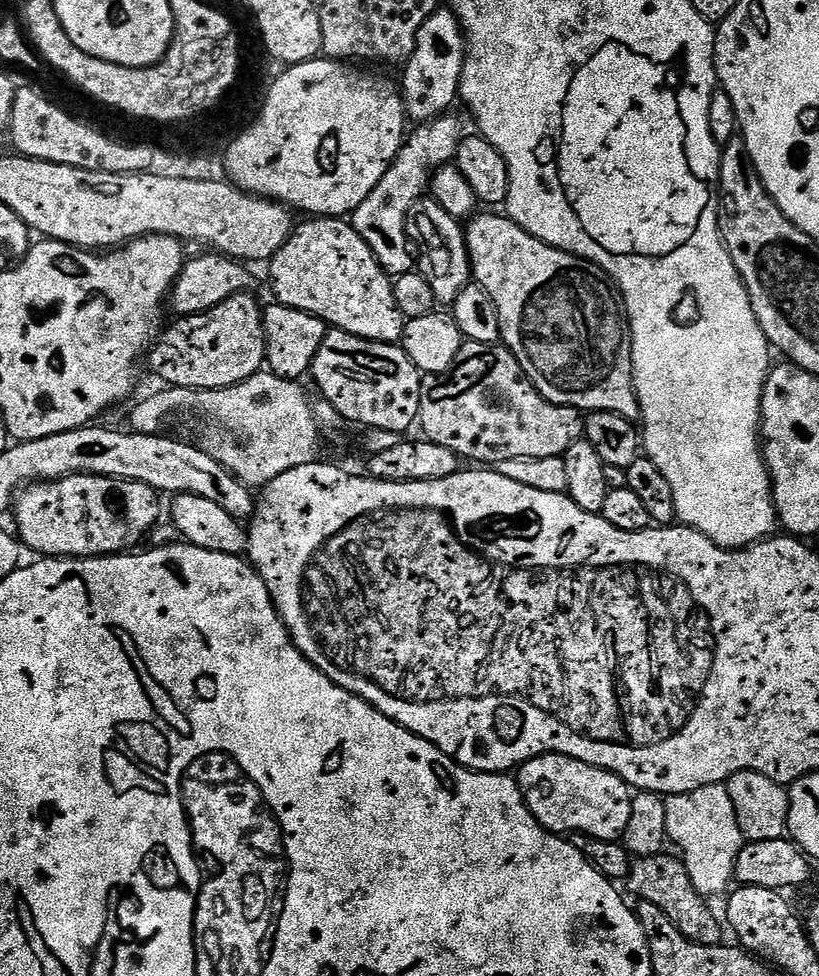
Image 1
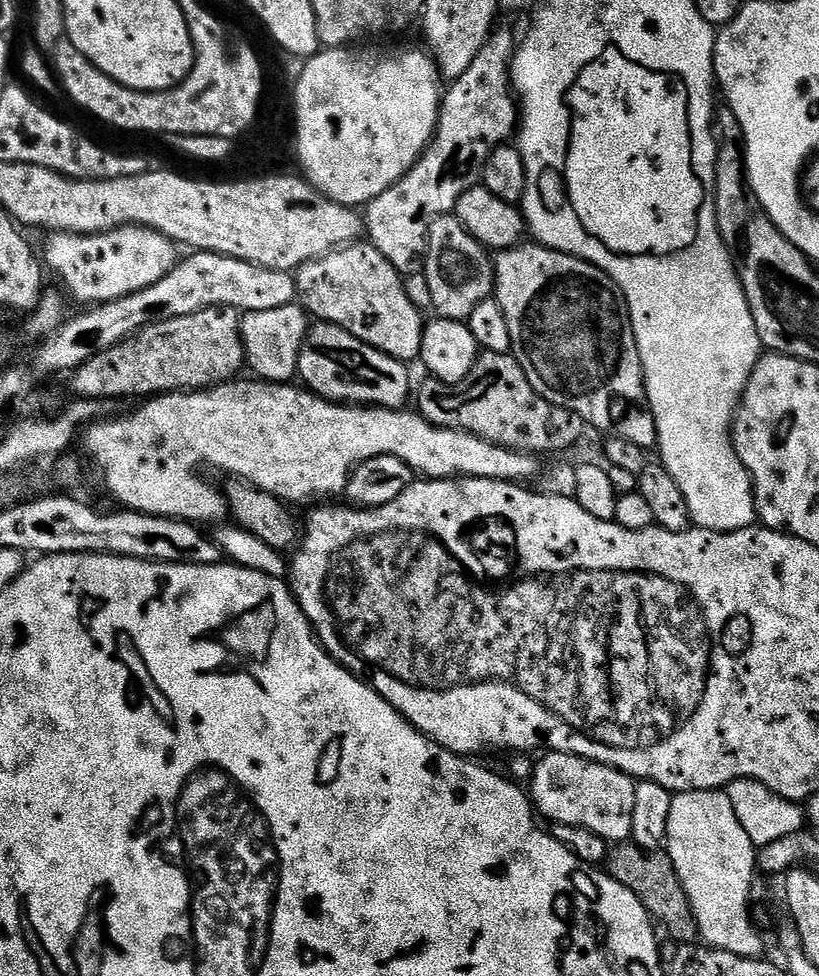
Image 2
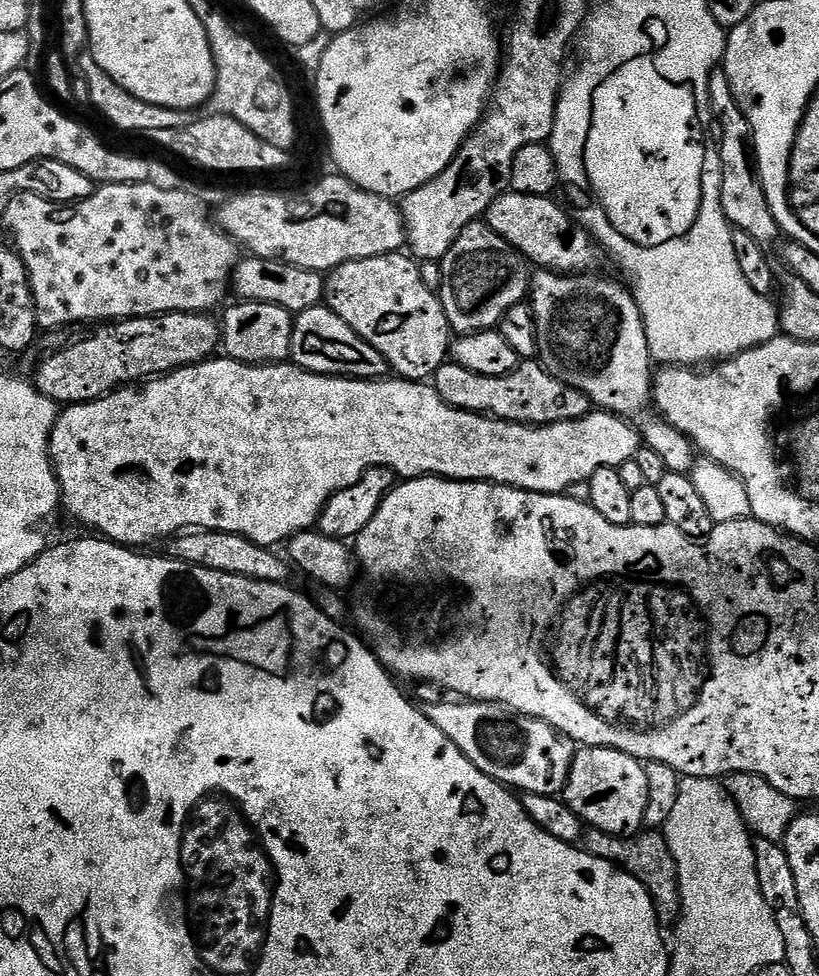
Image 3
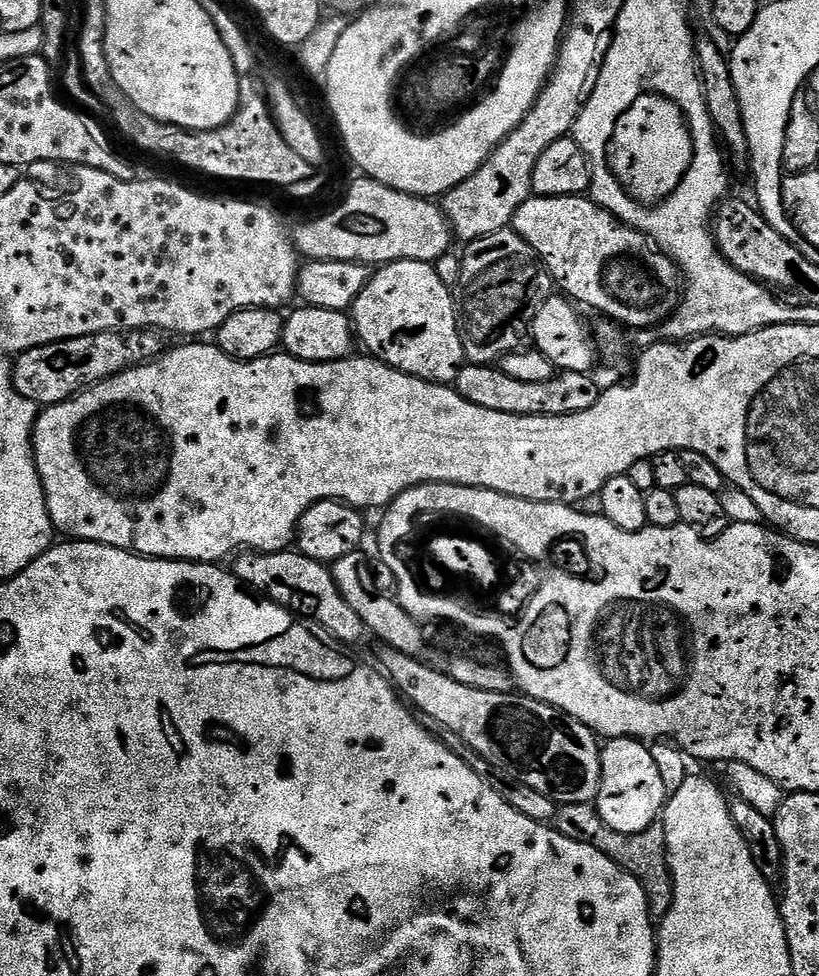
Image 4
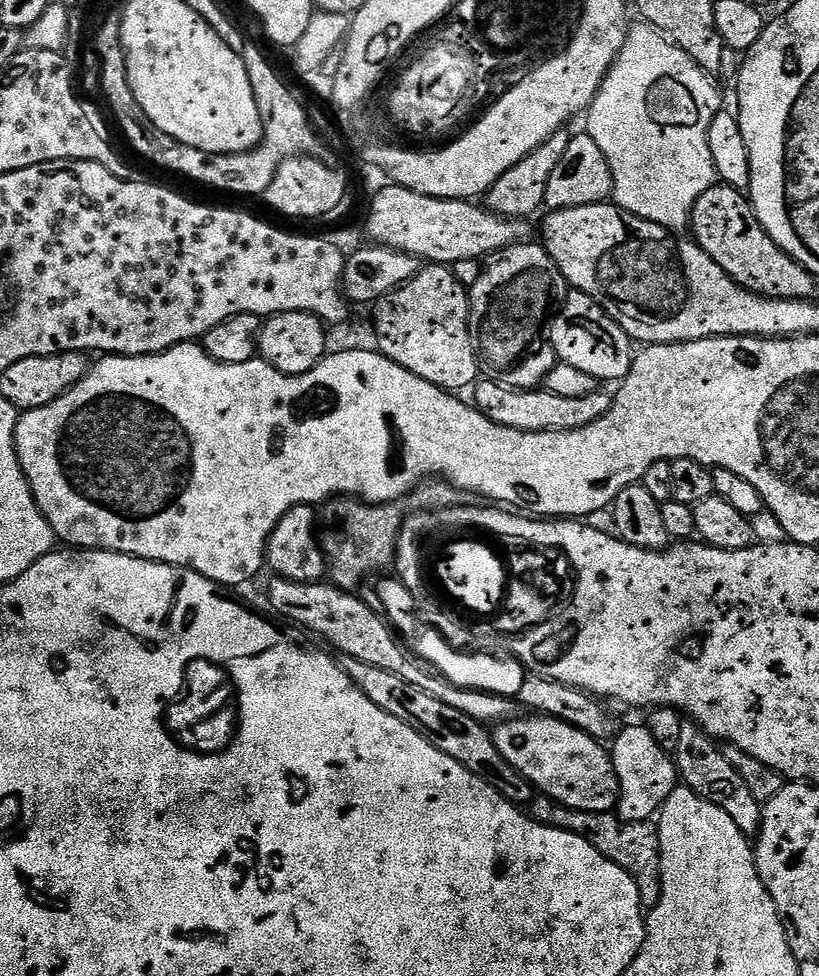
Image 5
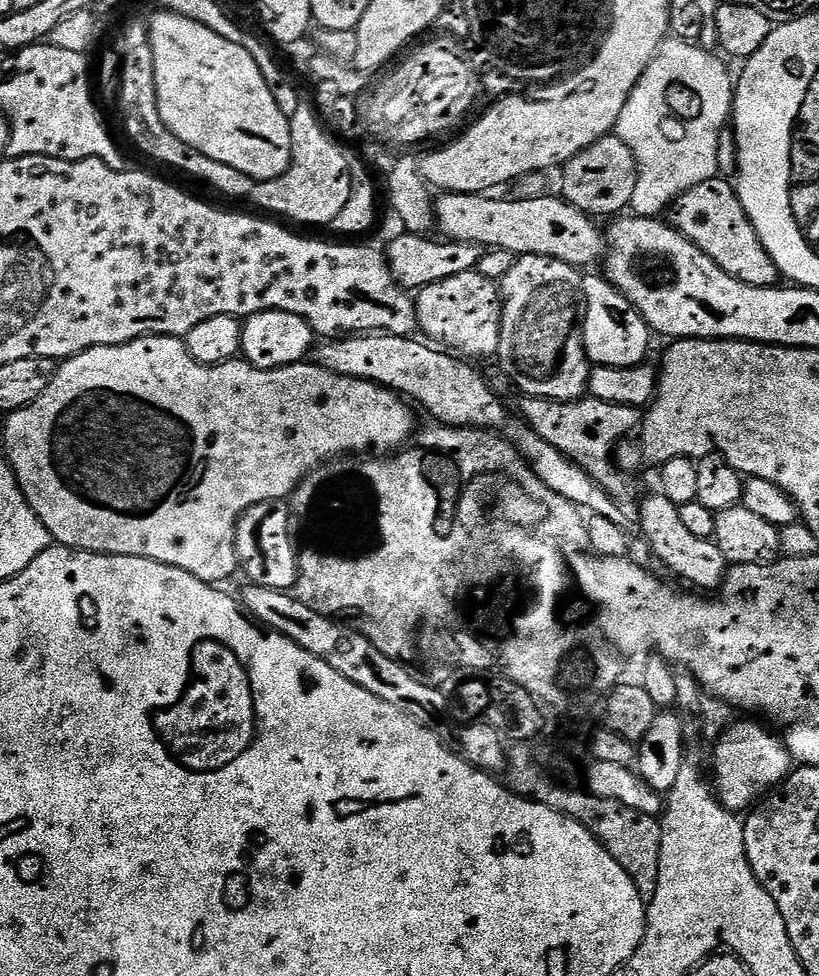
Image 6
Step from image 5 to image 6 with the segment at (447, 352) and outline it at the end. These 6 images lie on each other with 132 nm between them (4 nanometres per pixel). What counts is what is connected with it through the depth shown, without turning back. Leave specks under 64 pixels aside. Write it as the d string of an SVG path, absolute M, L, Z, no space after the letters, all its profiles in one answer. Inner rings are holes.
M476 270L454 274L454 278L419 289L415 302L416 323L419 331L429 336L424 335L429 341L440 346L449 344L449 349L468 358L496 356L500 341L500 294L493 281L487 280Z

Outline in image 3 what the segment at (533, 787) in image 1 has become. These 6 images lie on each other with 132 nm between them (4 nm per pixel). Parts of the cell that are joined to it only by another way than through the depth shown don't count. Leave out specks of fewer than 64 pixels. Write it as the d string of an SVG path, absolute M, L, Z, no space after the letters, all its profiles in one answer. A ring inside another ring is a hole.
M581 747L570 766L570 778L562 793L564 803L570 806L570 810L574 810L574 814L578 814L578 818L583 820L589 829L625 838L637 835L645 827L647 797L648 779L645 765L639 760L630 758L630 754L613 748Z

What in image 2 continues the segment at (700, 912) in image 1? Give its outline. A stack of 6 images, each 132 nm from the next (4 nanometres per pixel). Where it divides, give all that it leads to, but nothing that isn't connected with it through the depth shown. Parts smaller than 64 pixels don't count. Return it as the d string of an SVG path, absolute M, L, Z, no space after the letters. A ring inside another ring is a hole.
M620 842L609 851L606 868L611 875L627 885L647 905L653 917L676 939L676 942L692 942L699 937L700 931L692 913L692 903L684 889L683 882L674 870L674 862L667 851L648 852L631 842Z

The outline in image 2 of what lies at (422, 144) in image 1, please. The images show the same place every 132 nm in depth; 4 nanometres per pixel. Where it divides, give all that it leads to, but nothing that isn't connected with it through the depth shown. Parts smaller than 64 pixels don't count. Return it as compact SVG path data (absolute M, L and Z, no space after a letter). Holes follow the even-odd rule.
M493 31L482 50L478 50L478 58L470 62L470 70L457 80L451 81L452 88L443 95L440 109L440 121L436 123L436 133L428 148L420 156L420 160L405 176L390 190L378 194L366 206L363 218L366 223L367 239L380 251L382 258L393 264L401 276L407 278L425 267L428 255L428 235L432 223L439 216L455 213L456 203L464 192L477 187L484 179L486 162L490 162L490 154L498 147L507 145L513 139L518 128L518 100L514 95L514 76L510 69L513 67L514 53L518 47L517 41L512 41L508 32Z

